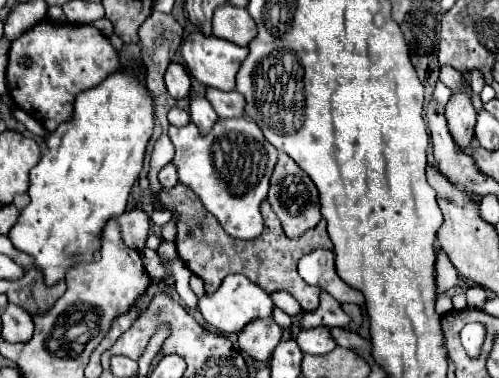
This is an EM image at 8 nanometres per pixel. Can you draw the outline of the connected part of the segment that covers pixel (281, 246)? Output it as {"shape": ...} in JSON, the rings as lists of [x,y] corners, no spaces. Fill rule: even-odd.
{"shape":[[[179,182],[177,186],[173,186],[169,190],[161,190],[159,198],[167,206],[167,210],[173,210],[179,214],[177,240],[175,240],[179,258],[185,262],[185,266],[195,276],[199,276],[205,282],[207,292],[213,292],[213,288],[217,288],[217,284],[221,284],[221,280],[227,274],[241,272],[251,282],[261,286],[267,294],[277,292],[277,290],[285,290],[293,298],[297,298],[297,302],[301,304],[301,308],[305,312],[317,308],[321,290],[317,286],[305,284],[305,280],[297,272],[297,262],[301,256],[305,256],[317,248],[331,250],[331,238],[327,236],[323,220],[317,224],[317,228],[313,228],[305,236],[301,236],[301,240],[291,240],[285,236],[279,218],[275,216],[269,202],[265,200],[265,204],[263,204],[263,218],[265,218],[263,234],[255,240],[237,240],[237,238],[231,238],[229,234],[223,232],[223,228],[217,224],[213,214],[205,212],[201,200],[197,200],[195,192],[189,186]]]}

